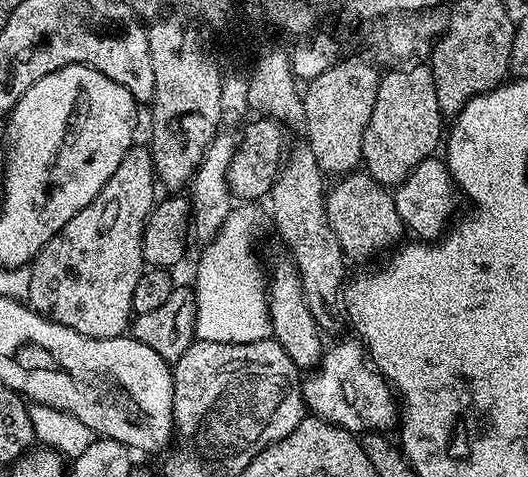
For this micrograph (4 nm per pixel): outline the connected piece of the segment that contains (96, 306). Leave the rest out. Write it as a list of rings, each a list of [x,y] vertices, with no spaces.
[[[131,146],[104,189],[43,245],[30,267],[29,306],[93,339],[125,336],[132,323],[132,293],[144,270],[142,234],[156,206],[154,156],[149,146],[138,146]]]

